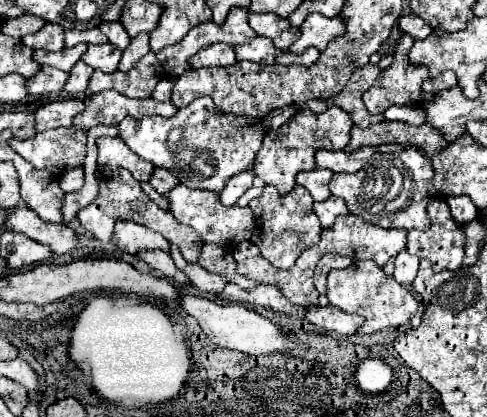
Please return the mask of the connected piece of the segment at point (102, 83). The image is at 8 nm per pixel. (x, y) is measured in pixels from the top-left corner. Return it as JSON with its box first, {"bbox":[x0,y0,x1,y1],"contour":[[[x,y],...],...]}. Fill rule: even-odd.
{"bbox":[88,51,166,97],"contour":[[[150,51],[128,73],[94,71],[88,89],[90,89],[90,93],[114,89],[114,91],[128,95],[128,97],[150,97],[154,87],[158,85],[158,81],[162,81],[164,77],[166,77],[164,67],[160,67],[160,61]]]}

